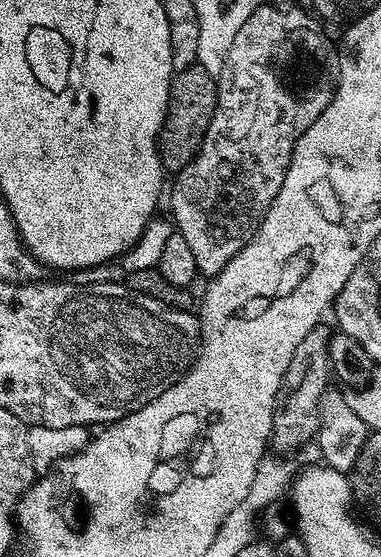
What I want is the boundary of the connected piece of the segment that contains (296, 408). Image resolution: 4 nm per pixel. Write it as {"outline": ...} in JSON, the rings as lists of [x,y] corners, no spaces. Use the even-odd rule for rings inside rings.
{"outline":[[[318,326],[299,342],[295,354],[291,354],[291,366],[287,366],[283,387],[279,393],[279,403],[273,413],[273,435],[271,444],[274,449],[286,448],[290,445],[295,449],[308,445],[316,437],[317,428],[321,425],[321,395],[327,390],[325,384],[331,380],[329,363],[330,329]]]}

